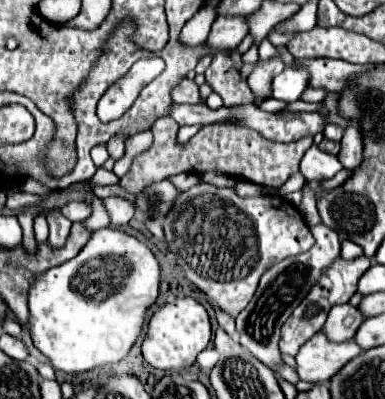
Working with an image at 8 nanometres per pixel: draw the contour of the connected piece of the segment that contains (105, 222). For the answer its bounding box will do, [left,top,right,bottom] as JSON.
[83,198,109,230]

